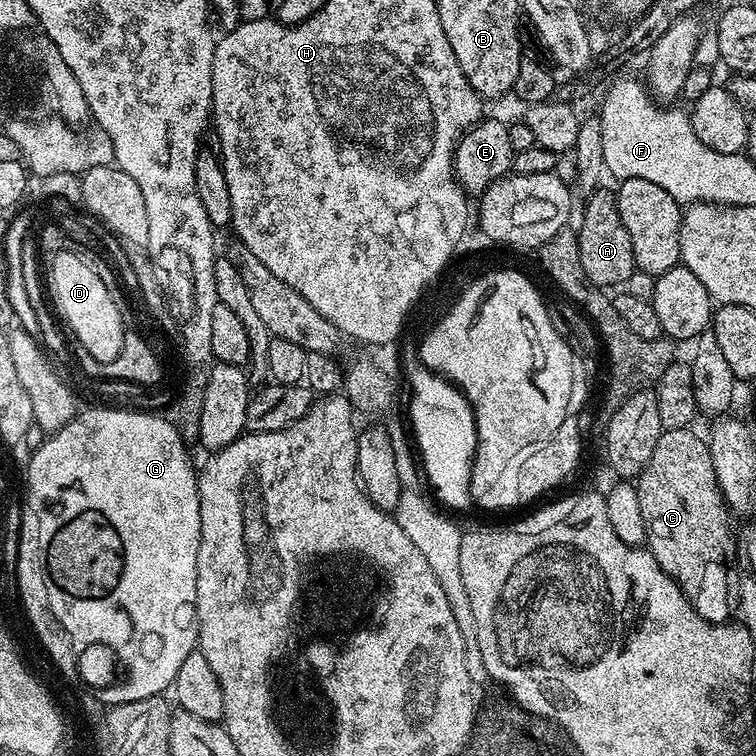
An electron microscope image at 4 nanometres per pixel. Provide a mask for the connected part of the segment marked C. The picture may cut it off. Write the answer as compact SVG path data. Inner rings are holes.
M691 427L687 428L665 428L664 432L658 438L658 446L654 446L654 454L650 454L650 462L646 462L646 466L640 471L639 476L635 477L634 483L636 493L638 494L638 503L642 506L642 522L646 522L647 547L650 549L652 557L658 562L660 569L666 573L673 582L682 590L682 594L690 602L690 606L702 618L706 618L712 624L723 624L729 619L728 616L734 612L734 572L733 564L736 559L736 541L734 539L734 528L728 525L728 516L730 510L724 502L724 496L720 493L718 480L714 474L714 458L708 449L707 439L703 435L695 436Z

